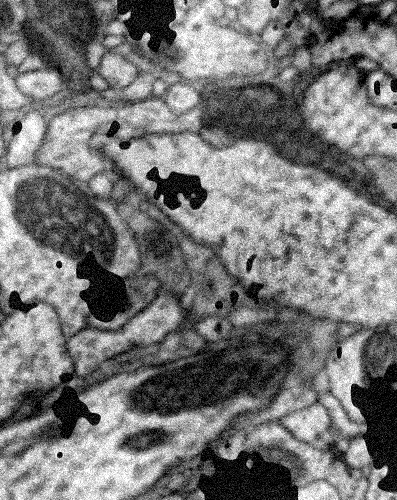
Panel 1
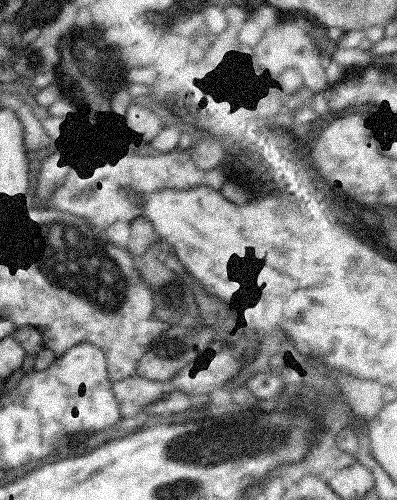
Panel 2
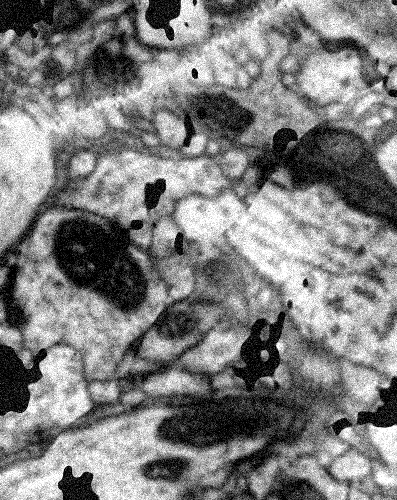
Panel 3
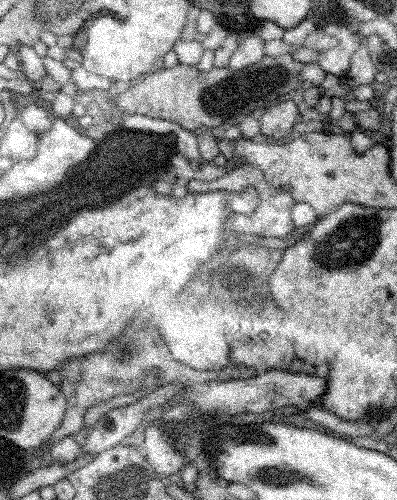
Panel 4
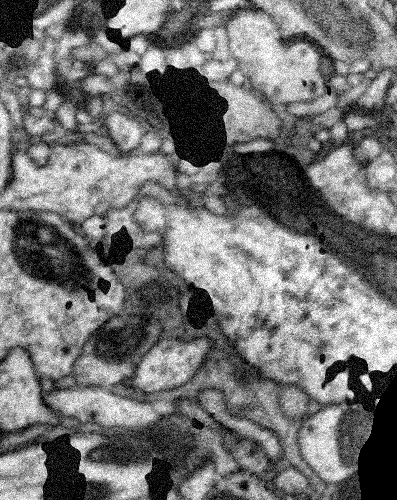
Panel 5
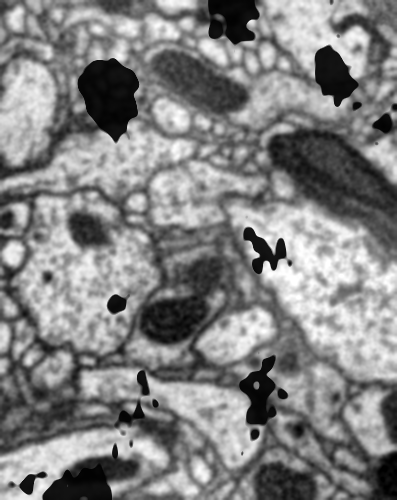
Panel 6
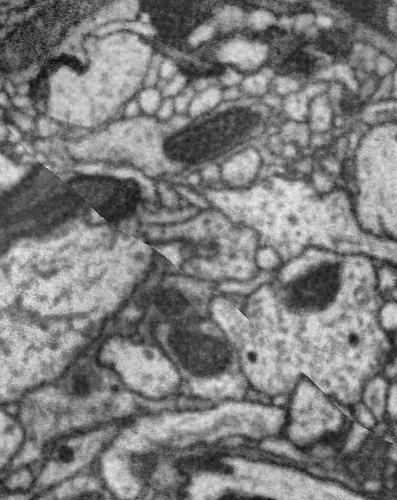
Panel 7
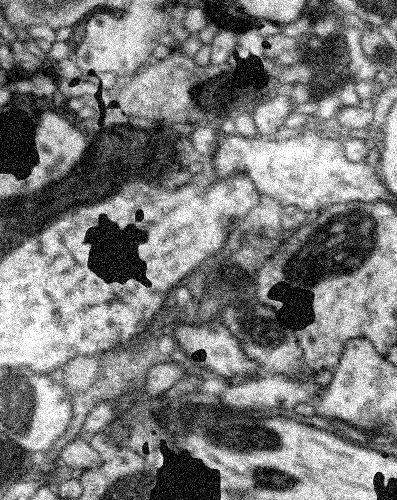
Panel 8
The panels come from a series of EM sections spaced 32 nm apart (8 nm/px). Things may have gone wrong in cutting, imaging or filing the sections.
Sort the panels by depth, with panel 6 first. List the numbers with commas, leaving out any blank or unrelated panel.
6, 7, 4, 5, 8, 3, 2, 1

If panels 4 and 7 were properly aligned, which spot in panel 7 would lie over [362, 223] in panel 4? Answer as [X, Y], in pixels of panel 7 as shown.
[324, 267]

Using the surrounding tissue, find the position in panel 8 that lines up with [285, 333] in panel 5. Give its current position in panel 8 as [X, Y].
[95, 305]

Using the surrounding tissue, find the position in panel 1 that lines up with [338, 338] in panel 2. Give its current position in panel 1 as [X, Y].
[287, 278]

